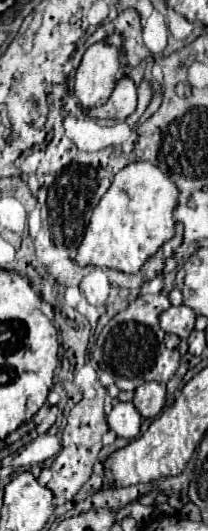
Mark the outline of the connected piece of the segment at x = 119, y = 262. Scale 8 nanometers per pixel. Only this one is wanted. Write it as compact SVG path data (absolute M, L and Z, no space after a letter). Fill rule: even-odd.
M134 162L118 172L110 190L94 208L84 240L78 248L76 262L80 266L100 266L136 274L148 258L176 232L174 210L178 206L178 186L150 162Z

